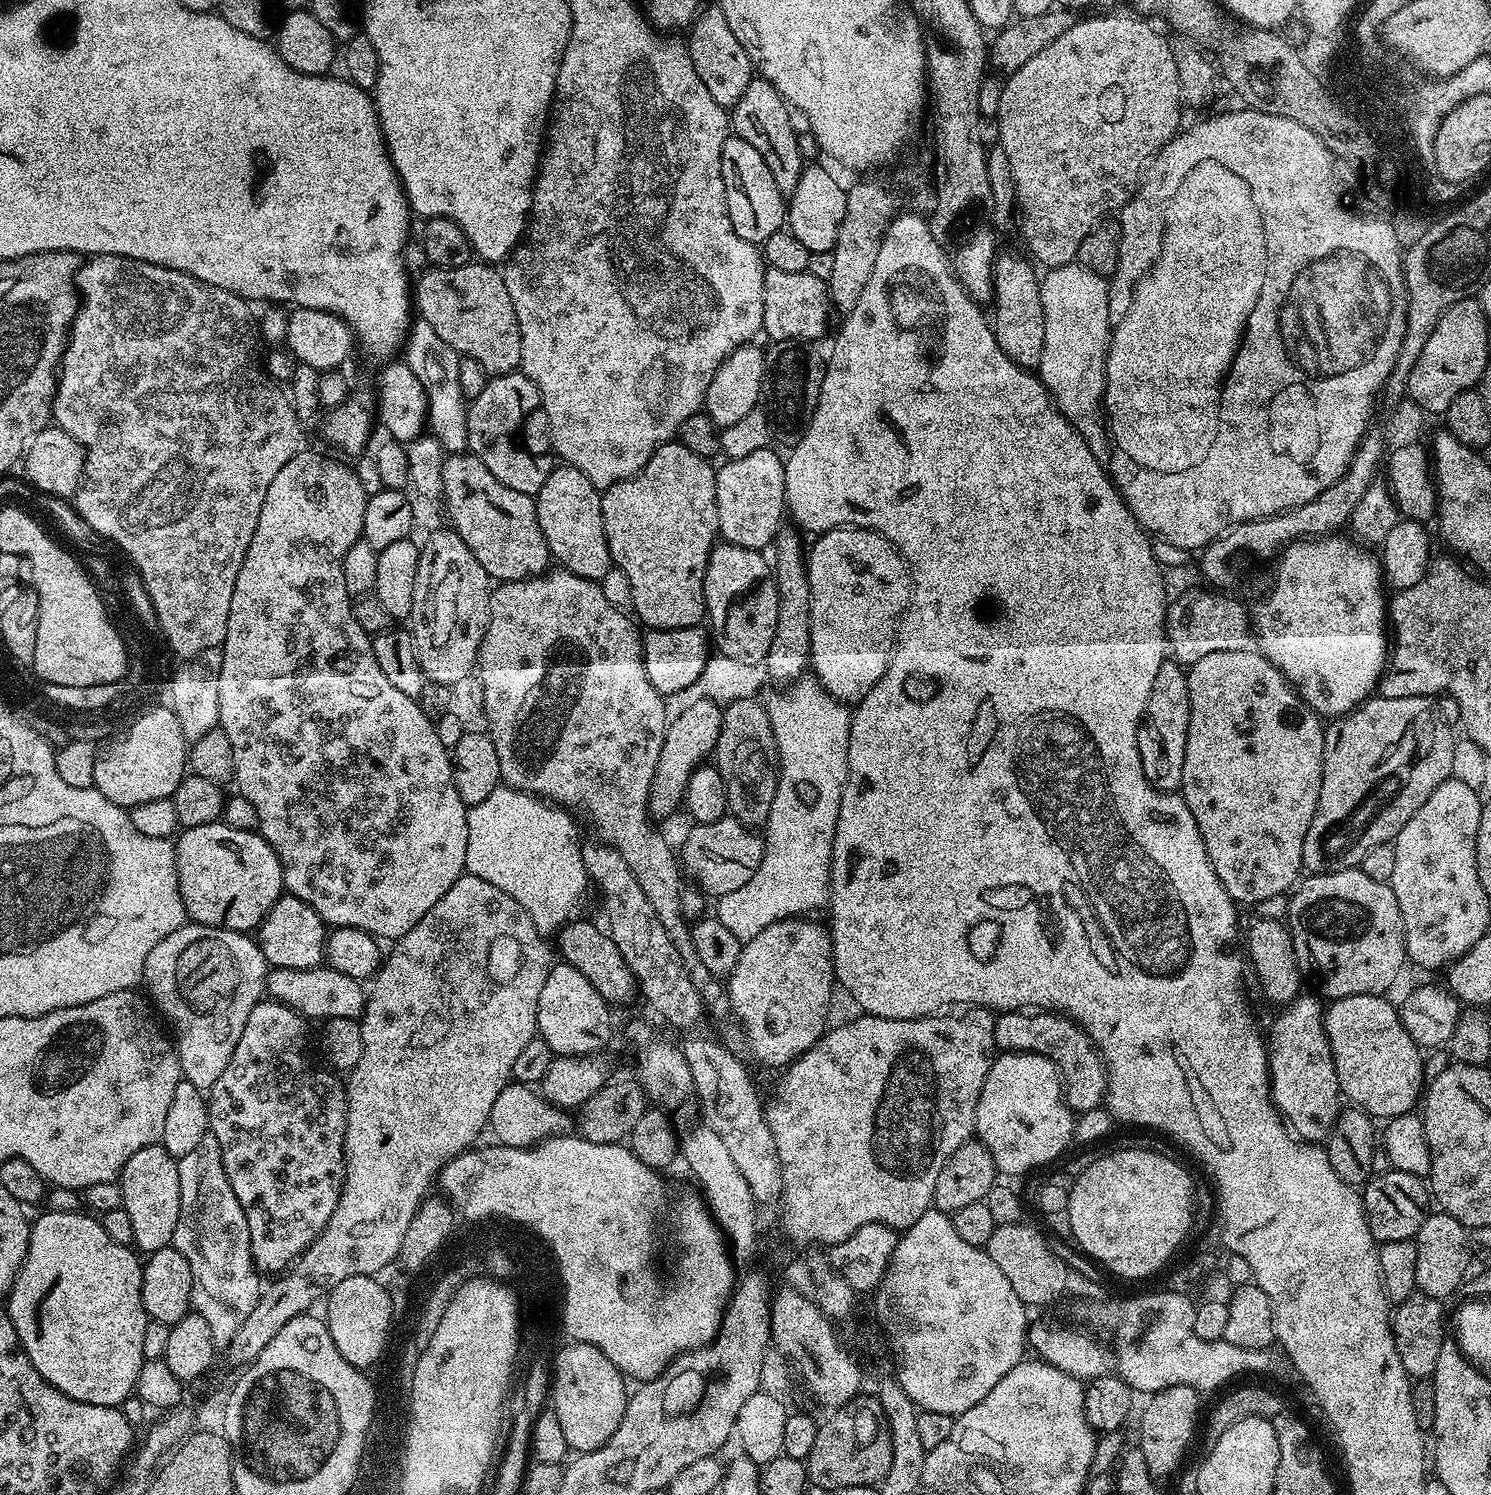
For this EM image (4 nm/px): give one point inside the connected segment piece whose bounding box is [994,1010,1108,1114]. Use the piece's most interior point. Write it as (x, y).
(1046, 1033)

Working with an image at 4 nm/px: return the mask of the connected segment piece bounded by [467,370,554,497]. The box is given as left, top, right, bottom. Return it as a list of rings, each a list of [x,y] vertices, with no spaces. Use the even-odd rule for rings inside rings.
[[[520,370],[491,377],[485,389],[468,404],[467,451],[478,457],[482,466],[486,466],[486,470],[490,470],[498,482],[530,497],[535,497],[542,490],[546,478],[550,478],[554,460],[551,455],[535,456],[527,452],[516,441],[516,431],[524,420],[524,412],[532,412],[535,408],[537,411],[540,407],[540,392],[534,382],[530,382],[530,378]]]

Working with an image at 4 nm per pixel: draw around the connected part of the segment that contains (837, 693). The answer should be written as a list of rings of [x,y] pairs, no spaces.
[[[841,526],[832,528],[828,532],[819,533],[813,540],[816,541],[810,544],[806,552],[808,581],[810,582],[810,642],[812,643],[810,668],[816,679],[819,680],[820,685],[835,700],[840,701],[841,704],[855,706],[859,704],[863,696],[870,694],[870,690],[874,690],[878,678],[882,678],[882,674],[886,674],[888,663],[892,657],[892,649],[896,647],[896,629],[908,607],[909,600],[912,598],[912,574],[908,571],[907,564],[900,556],[900,551],[880,532],[872,532],[868,528]]]

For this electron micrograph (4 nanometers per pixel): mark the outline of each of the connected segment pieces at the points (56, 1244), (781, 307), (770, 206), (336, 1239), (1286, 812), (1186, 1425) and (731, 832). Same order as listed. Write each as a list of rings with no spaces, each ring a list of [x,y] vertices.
[[[44,1210],[41,1213],[37,1220],[31,1221],[28,1229],[26,1258],[18,1270],[16,1281],[12,1283],[12,1291],[6,1297],[6,1303],[8,1303],[6,1311],[10,1322],[18,1334],[20,1345],[24,1347],[24,1353],[28,1355],[34,1366],[34,1370],[38,1370],[38,1374],[42,1374],[42,1378],[46,1382],[50,1382],[50,1386],[54,1386],[62,1394],[66,1394],[78,1402],[86,1402],[90,1406],[115,1408],[123,1405],[124,1401],[135,1393],[138,1370],[142,1370],[145,1362],[142,1354],[142,1338],[149,1319],[147,1310],[142,1306],[142,1274],[144,1270],[141,1257],[129,1245],[114,1242],[114,1238],[110,1238],[110,1234],[106,1234],[103,1223],[95,1215],[84,1216],[83,1211],[62,1214]]]
[[[765,267],[764,270],[764,327],[763,335],[769,341],[806,340],[820,342],[828,332],[828,312],[830,301],[828,285],[823,275],[815,276],[815,271],[789,274],[786,270]]]
[[[730,134],[722,146],[722,182],[726,186],[726,206],[734,234],[751,244],[762,246],[770,234],[781,231],[786,224],[786,196],[778,190],[770,166],[762,159],[762,154],[746,142]]]
[[[462,875],[430,910],[426,910],[426,918],[414,926],[399,940],[391,945],[392,953],[387,953],[386,959],[381,963],[379,971],[376,972],[370,984],[370,991],[367,993],[364,1002],[364,1014],[360,1017],[359,1023],[362,1034],[362,1058],[346,1076],[346,1091],[348,1094],[348,1113],[346,1114],[346,1138],[344,1139],[344,1189],[338,1198],[338,1206],[330,1218],[328,1225],[320,1237],[314,1241],[299,1260],[295,1261],[283,1274],[277,1275],[272,1285],[265,1287],[261,1291],[258,1302],[254,1310],[250,1310],[250,1315],[246,1317],[246,1322],[238,1329],[238,1334],[226,1345],[228,1360],[236,1367],[236,1370],[243,1369],[252,1364],[262,1354],[266,1342],[290,1322],[290,1318],[305,1315],[308,1308],[316,1299],[331,1292],[338,1282],[343,1282],[345,1278],[355,1276],[376,1276],[387,1266],[395,1261],[400,1255],[402,1246],[402,1234],[406,1234],[406,1226],[410,1226],[410,1218],[420,1209],[422,1201],[429,1195],[428,1187],[433,1187],[438,1173],[447,1166],[455,1156],[462,1155],[469,1148],[477,1143],[480,1131],[488,1128],[490,1118],[490,1106],[494,1106],[494,1101],[498,1099],[498,1094],[512,1080],[514,1061],[518,1059],[518,1054],[526,1050],[530,1041],[537,1039],[536,1019],[538,1018],[538,994],[542,994],[542,986],[546,986],[546,978],[550,974],[554,963],[554,948],[548,945],[549,941],[541,937],[540,932],[532,925],[530,918],[510,898],[510,894],[502,894],[498,886],[490,886],[490,882],[482,882],[482,878],[477,876]]]
[[[1247,648],[1218,650],[1218,654],[1206,654],[1206,658],[1198,658],[1198,662],[1194,662],[1187,669],[1187,673],[1190,690],[1190,730],[1186,734],[1186,758],[1182,762],[1182,776],[1178,779],[1178,792],[1183,796],[1186,806],[1190,806],[1190,814],[1194,814],[1194,822],[1198,826],[1198,834],[1202,834],[1206,854],[1214,866],[1214,874],[1218,874],[1222,886],[1237,905],[1254,906],[1272,897],[1273,894],[1287,893],[1301,875],[1299,872],[1302,872],[1304,863],[1302,850],[1306,842],[1306,834],[1310,830],[1310,822],[1316,817],[1318,794],[1322,782],[1325,725],[1321,717],[1305,704],[1290,681],[1281,674],[1271,659],[1267,655],[1259,656],[1256,650]]]
[[[1170,1386],[1161,1392],[1151,1393],[1148,1405],[1140,1416],[1140,1441],[1138,1447],[1146,1462],[1146,1470],[1157,1478],[1168,1476],[1184,1460],[1192,1435],[1196,1432],[1196,1419],[1200,1416],[1201,1393],[1190,1386]]]
[[[725,814],[718,822],[696,824],[684,840],[684,849],[679,849],[678,856],[682,861],[685,873],[693,876],[695,887],[712,898],[719,898],[742,890],[758,866],[762,866],[765,837],[759,831],[745,828],[744,823],[735,820],[731,814]]]

